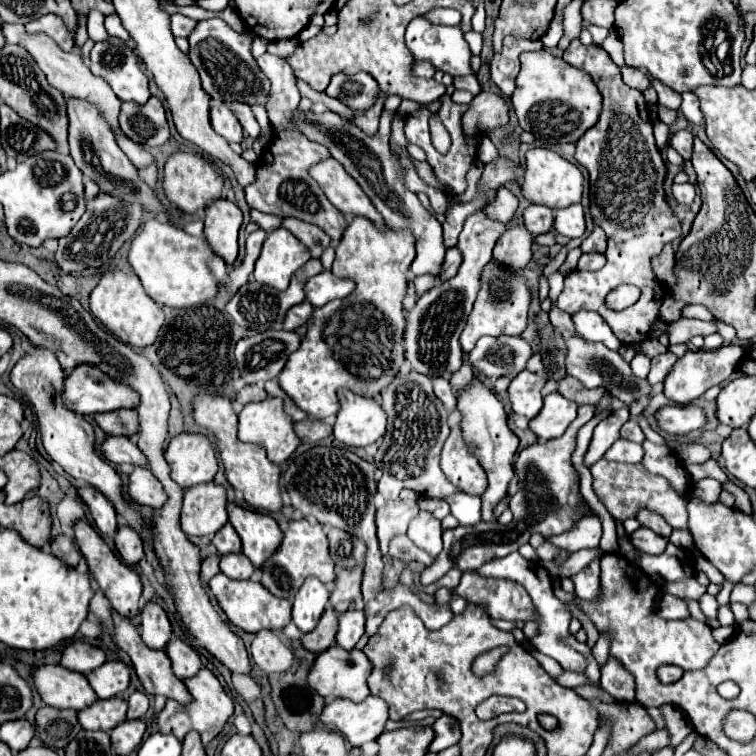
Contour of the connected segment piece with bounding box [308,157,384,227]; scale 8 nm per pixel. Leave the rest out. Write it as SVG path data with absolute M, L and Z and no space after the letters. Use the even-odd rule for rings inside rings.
M326 157L320 163L312 165L308 173L316 183L320 183L320 189L338 211L342 211L344 215L366 217L378 227L384 227L384 221L380 219L380 213L372 207L368 195L336 159Z

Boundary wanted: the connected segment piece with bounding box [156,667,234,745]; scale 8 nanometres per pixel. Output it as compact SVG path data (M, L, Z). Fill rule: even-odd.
M202 667L194 677L188 677L184 679L184 685L188 687L190 695L192 695L192 703L188 705L180 705L178 701L172 701L172 699L166 699L166 705L164 709L156 715L156 721L158 721L158 727L160 727L160 733L172 733L174 737L178 737L180 741L184 739L184 735L194 729L200 733L202 737L202 743L208 745L226 725L228 717L234 713L234 703L232 699L226 695L224 687L220 685L220 681L216 679L216 675Z

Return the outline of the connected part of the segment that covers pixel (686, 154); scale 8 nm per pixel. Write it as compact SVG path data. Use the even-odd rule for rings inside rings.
M684 129L684 131L678 131L678 133L674 133L672 135L672 141L670 141L670 145L688 161L690 159L690 155L692 155L692 141L694 141L694 135L692 135L692 131L688 131L688 129Z

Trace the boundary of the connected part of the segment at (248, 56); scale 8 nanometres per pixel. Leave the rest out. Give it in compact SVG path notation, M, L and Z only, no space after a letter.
M206 19L198 21L196 31L188 37L190 41L190 59L200 73L202 89L220 103L246 103L246 105L262 105L266 107L270 95L270 81L258 67L252 55L252 35L236 33L222 19Z

